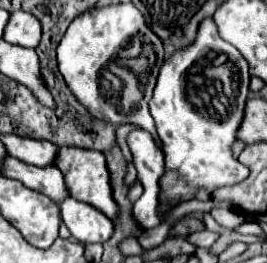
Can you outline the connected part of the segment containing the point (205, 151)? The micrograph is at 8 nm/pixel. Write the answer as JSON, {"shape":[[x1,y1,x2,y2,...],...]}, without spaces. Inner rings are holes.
{"shape":[[213,16,205,18,199,24,193,44,183,46,173,52,171,58,159,70,157,86,153,98,149,100,151,116,155,118,157,134,163,140,163,154,165,154,165,174,161,176,161,202,169,202,169,206,177,204,179,200,191,200,197,188,207,188,209,192,219,186,231,186,243,182,249,176,249,170,239,164,231,156,231,144,235,142,235,132,239,128,239,120,243,116,245,100,249,94,249,64,231,44,227,44,217,30]]}

